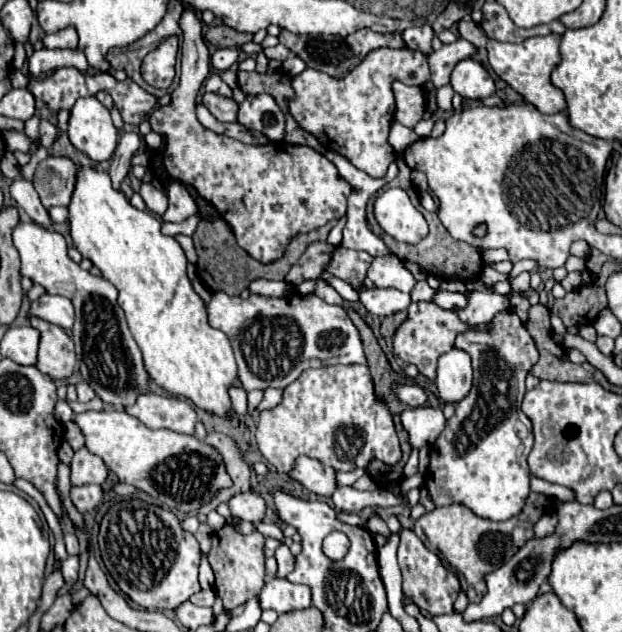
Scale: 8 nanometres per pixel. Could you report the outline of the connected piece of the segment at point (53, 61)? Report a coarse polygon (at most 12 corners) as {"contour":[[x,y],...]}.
{"contour":[[41,49],[29,59],[31,75],[75,67],[99,75],[79,49]]}

